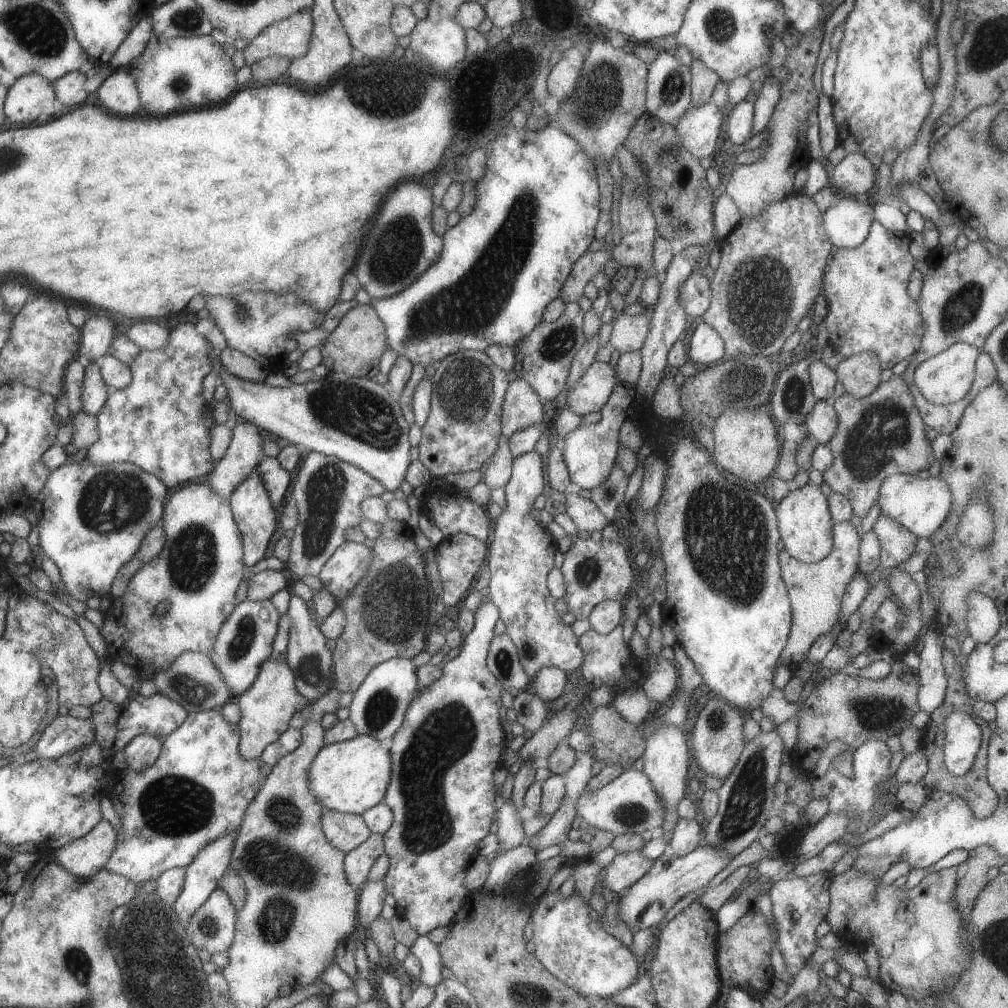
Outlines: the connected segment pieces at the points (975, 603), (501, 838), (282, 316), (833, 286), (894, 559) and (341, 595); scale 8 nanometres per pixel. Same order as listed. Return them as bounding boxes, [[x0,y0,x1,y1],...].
[[966,592,1001,643],[489,800,528,858],[203,291,325,373],[821,219,923,370],[871,513,918,578],[317,541,372,601]]

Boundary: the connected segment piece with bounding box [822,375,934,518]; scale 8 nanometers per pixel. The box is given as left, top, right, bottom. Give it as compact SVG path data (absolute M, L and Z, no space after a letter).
M891 375L887 381L881 381L875 390L860 399L844 392L833 401L832 407L837 417L837 428L826 444L832 452L832 461L822 473L822 479L831 492L842 494L849 500L853 516L863 518L869 512L869 508L876 503L884 478L899 473L913 475L920 470L927 470L934 461L931 443L924 433L926 424L920 417L914 398L901 375Z

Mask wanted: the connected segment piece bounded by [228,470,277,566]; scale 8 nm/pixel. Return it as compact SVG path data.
M255 470L251 471L241 484L229 495L228 503L232 512L233 520L237 525L242 538L242 561L251 566L263 559L267 542L275 528L274 506L267 496L262 480Z

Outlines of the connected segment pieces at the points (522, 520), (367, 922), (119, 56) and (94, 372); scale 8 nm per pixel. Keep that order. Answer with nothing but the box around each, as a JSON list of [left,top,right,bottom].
[[484,450,583,680],[357,881,385,930],[110,16,153,69],[82,360,109,415]]

